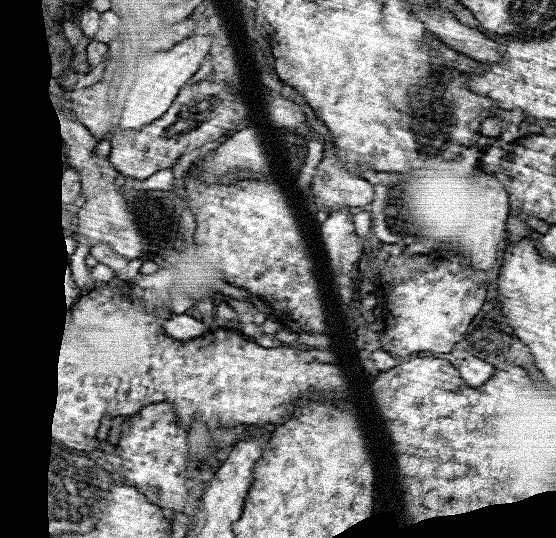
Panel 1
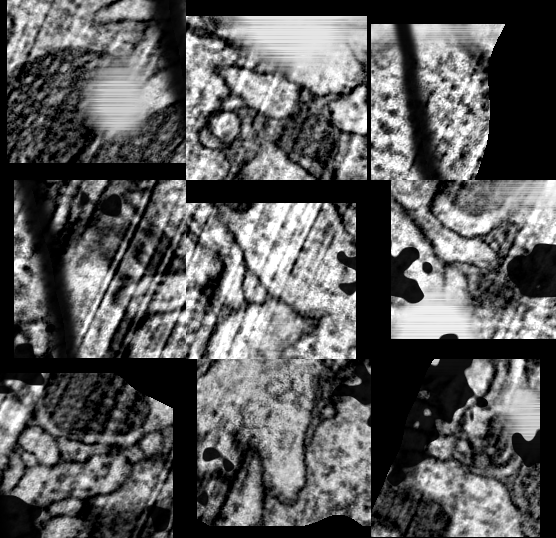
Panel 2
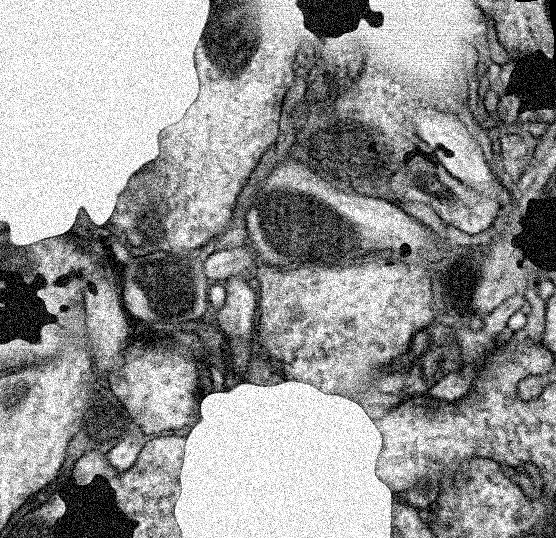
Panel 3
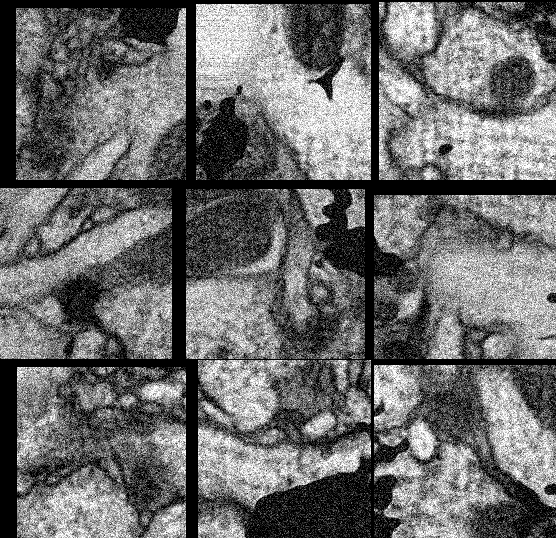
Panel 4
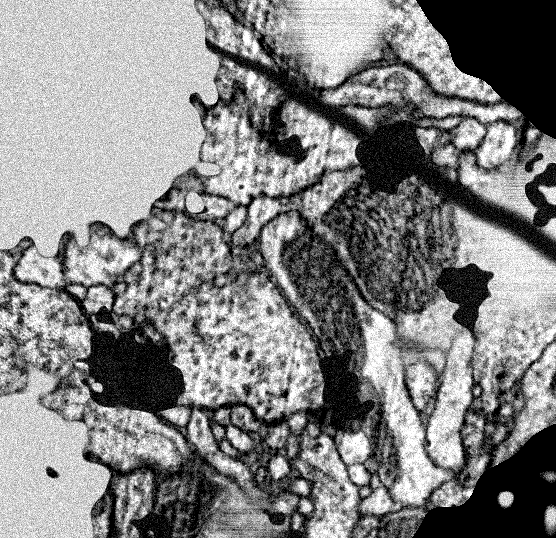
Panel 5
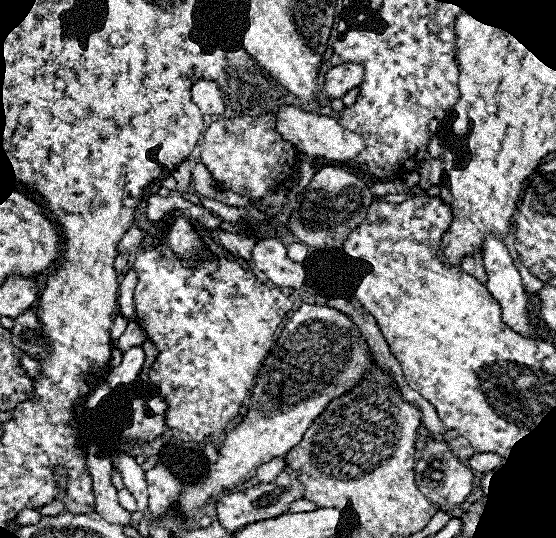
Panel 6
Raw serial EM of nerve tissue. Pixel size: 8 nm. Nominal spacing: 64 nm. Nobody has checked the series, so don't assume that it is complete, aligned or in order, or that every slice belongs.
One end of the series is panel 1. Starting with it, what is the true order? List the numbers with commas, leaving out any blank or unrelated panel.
1, 3, 6, 4, 2, 5

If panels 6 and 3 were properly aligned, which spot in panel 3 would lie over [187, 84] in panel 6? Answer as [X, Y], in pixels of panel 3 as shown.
[126, 473]

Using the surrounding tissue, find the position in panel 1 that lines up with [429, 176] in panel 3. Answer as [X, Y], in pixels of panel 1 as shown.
[188, 113]

